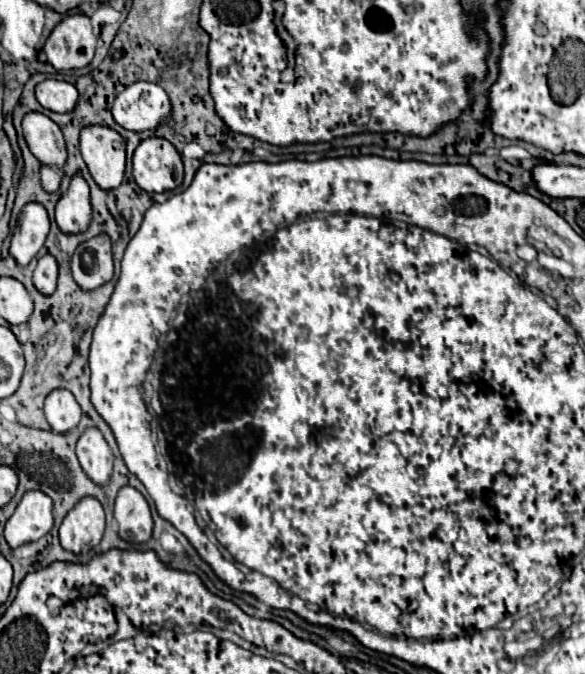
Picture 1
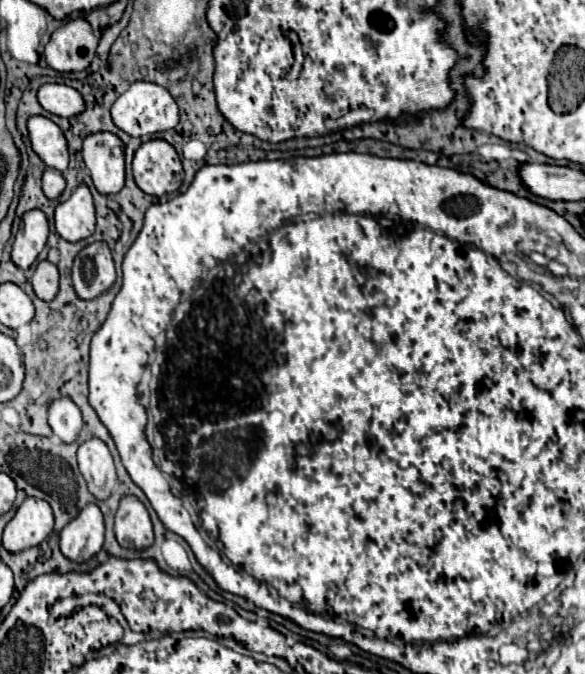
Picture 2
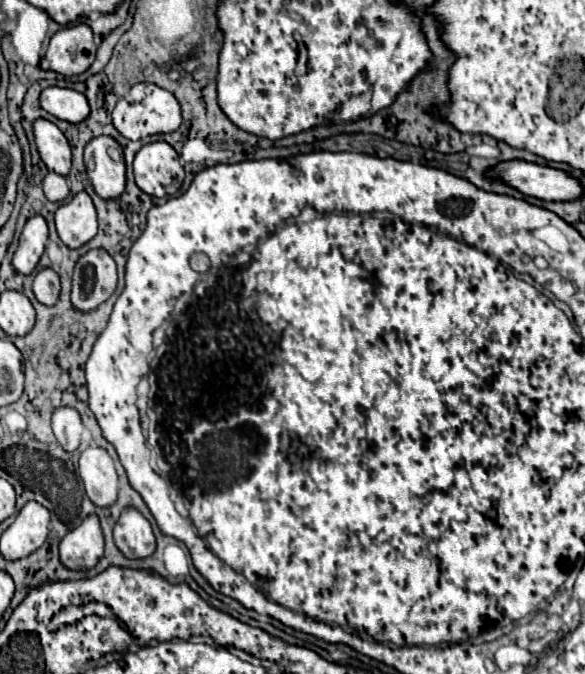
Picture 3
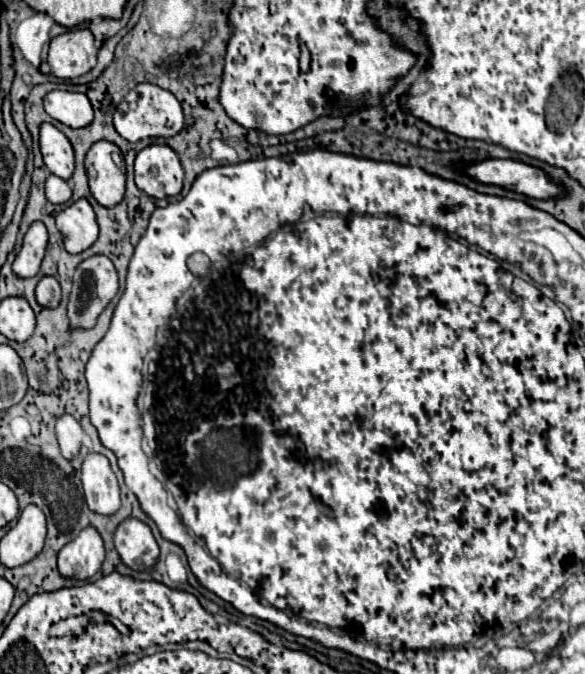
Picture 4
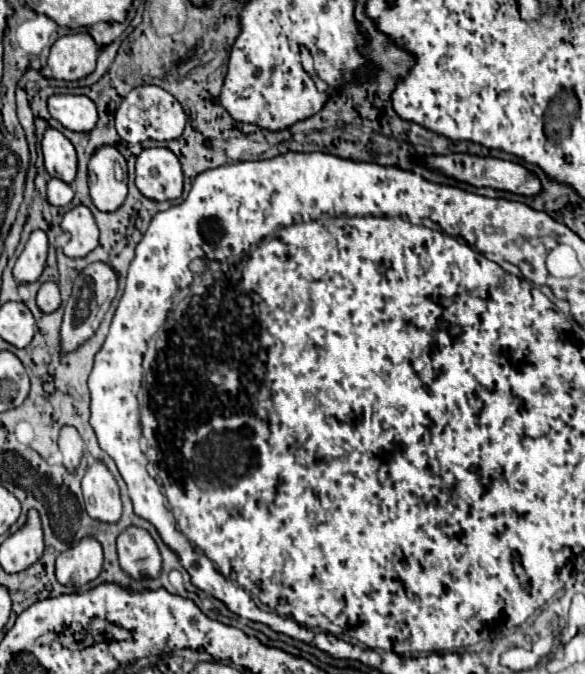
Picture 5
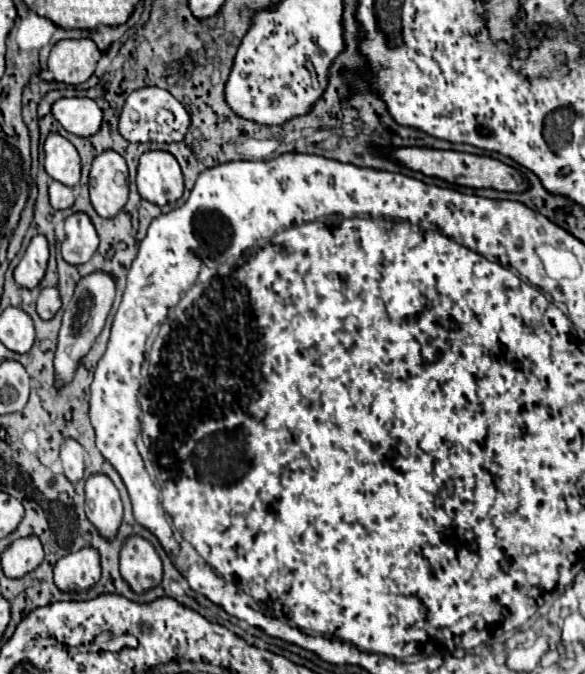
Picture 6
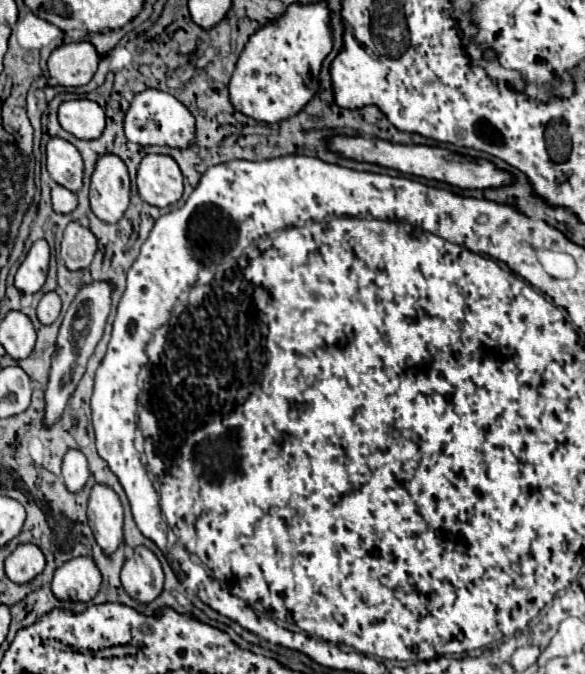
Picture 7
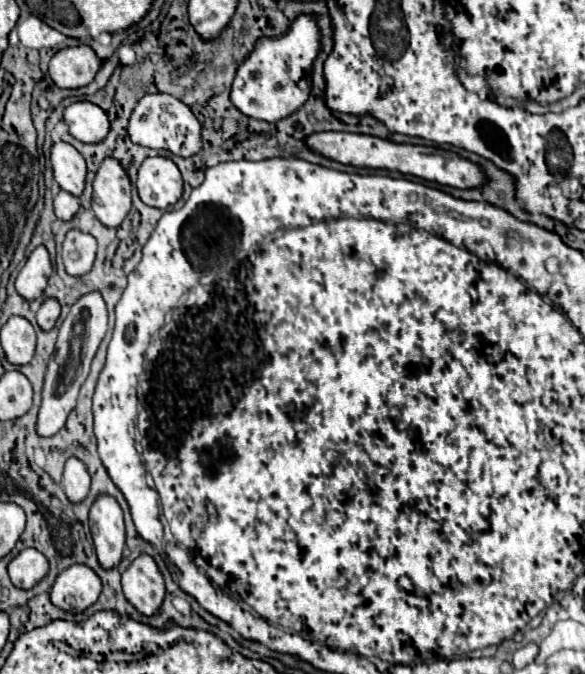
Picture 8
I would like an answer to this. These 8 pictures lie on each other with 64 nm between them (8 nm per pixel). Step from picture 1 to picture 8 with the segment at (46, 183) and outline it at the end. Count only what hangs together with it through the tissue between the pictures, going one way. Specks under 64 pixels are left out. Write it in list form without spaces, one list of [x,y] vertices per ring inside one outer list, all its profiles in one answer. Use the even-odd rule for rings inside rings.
[[[60,190],[58,196],[54,198],[54,210],[56,210],[56,218],[58,220],[64,220],[64,222],[70,222],[76,214],[78,214],[78,208],[80,208],[80,202],[76,196]]]

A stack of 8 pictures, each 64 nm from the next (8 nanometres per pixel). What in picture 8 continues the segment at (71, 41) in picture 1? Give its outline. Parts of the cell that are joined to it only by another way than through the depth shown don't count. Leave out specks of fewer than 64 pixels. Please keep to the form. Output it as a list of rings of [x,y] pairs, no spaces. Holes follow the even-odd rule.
[[[90,46],[64,48],[50,60],[50,78],[60,88],[84,88],[94,80],[100,66],[102,60]]]

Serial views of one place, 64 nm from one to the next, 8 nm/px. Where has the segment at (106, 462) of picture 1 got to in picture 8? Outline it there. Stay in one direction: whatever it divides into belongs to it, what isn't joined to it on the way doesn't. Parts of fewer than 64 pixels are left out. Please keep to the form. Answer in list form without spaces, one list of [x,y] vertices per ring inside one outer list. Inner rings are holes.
[[[100,496],[90,508],[90,530],[98,562],[104,570],[116,568],[124,558],[126,532],[122,510],[112,496]]]

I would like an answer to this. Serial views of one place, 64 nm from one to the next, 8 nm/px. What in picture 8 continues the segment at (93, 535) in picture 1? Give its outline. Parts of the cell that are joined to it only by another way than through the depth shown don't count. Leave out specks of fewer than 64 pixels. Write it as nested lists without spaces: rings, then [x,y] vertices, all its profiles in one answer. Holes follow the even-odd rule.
[[[74,564],[58,574],[50,588],[50,600],[56,608],[72,614],[82,614],[102,592],[100,578],[84,564]]]

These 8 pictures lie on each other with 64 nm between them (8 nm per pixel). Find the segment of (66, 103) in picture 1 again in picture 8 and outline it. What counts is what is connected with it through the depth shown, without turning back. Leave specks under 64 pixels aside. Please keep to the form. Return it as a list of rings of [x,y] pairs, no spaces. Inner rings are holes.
[[[74,102],[64,110],[64,122],[70,134],[84,144],[98,144],[110,132],[110,120],[102,108],[92,102]]]

